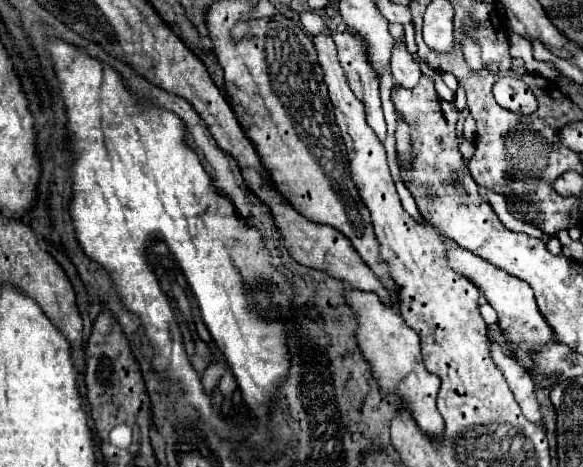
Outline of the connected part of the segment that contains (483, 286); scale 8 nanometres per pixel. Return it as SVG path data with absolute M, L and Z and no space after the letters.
M448 241L450 245L450 251L448 251L448 263L462 275L466 275L488 299L488 303L498 311L498 325L500 329L506 333L508 341L512 343L514 347L514 357L518 359L518 363L524 363L524 369L528 367L530 369L530 353L532 347L536 345L546 345L550 341L556 341L554 339L554 333L552 329L548 327L548 323L544 321L542 313L538 311L536 307L536 299L534 299L534 293L532 293L532 287L512 275L508 275L506 271L490 265L488 261L484 261L482 257L474 255L472 251L466 251L462 247L458 247L456 243Z

